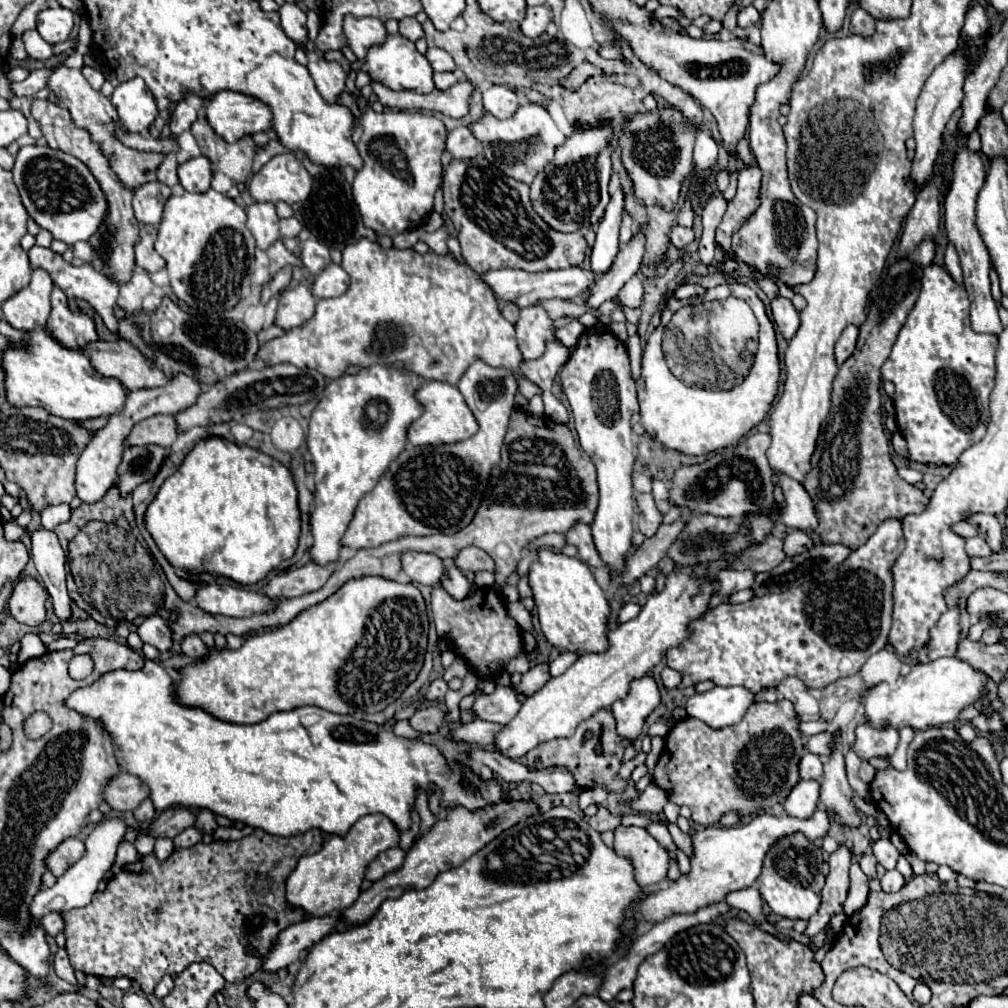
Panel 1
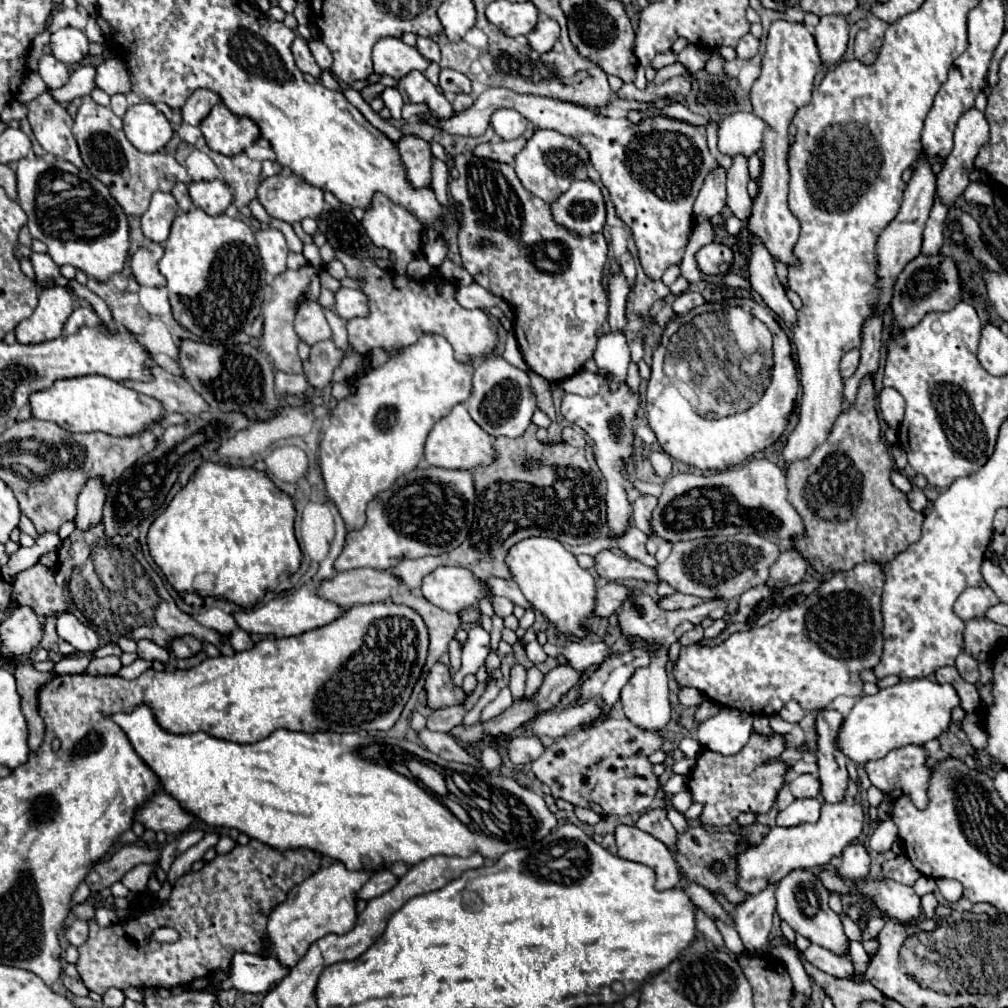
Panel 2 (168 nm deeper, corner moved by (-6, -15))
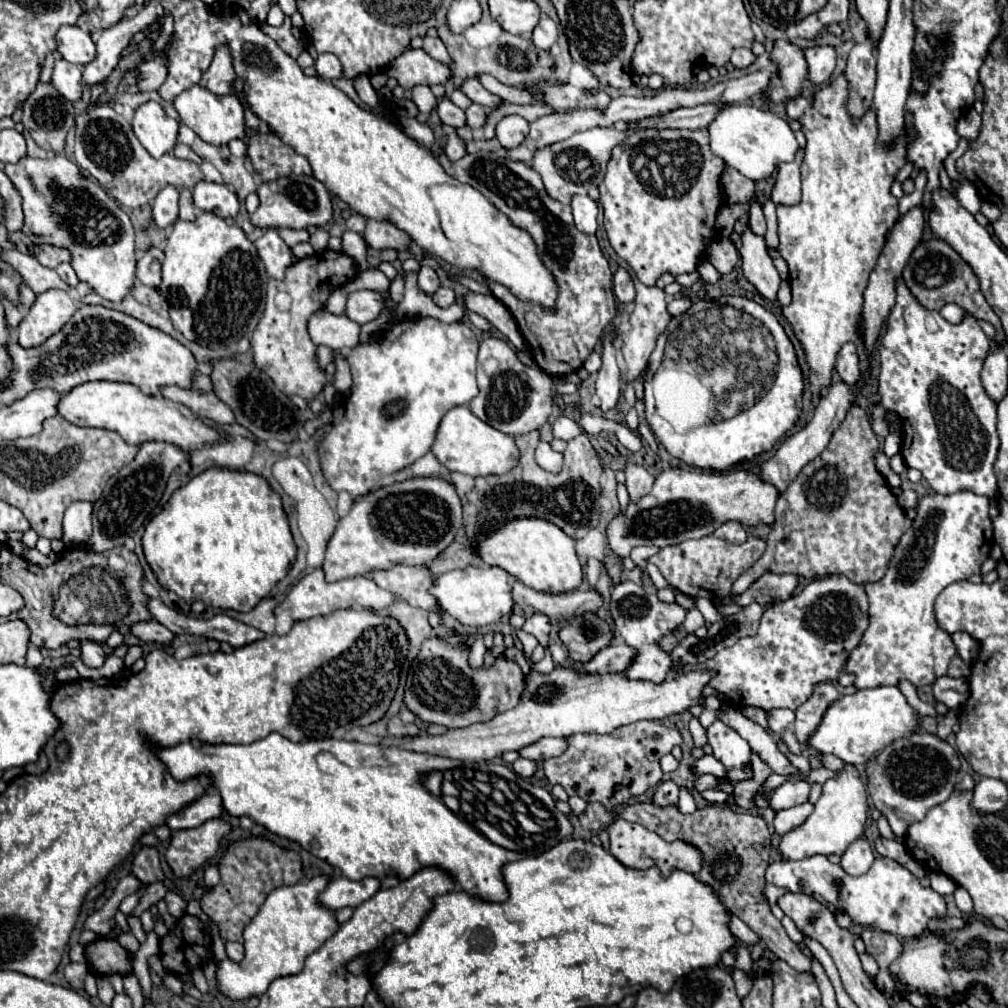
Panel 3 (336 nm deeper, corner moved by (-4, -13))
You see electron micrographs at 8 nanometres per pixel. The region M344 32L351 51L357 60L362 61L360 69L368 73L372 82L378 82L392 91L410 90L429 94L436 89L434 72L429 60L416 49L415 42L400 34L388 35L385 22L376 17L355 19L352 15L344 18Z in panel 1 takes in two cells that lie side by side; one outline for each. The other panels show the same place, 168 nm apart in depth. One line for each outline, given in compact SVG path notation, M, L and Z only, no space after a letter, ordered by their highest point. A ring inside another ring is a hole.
M352 15L344 18L344 32L349 42L351 51L355 53L357 60L364 62L370 47L382 45L388 37L385 22L376 17L363 17L355 19Z
M400 34L388 35L382 45L370 47L360 69L368 73L372 82L382 83L392 91L410 90L429 94L436 89L433 80L434 72L429 60L417 51L415 42L409 41Z

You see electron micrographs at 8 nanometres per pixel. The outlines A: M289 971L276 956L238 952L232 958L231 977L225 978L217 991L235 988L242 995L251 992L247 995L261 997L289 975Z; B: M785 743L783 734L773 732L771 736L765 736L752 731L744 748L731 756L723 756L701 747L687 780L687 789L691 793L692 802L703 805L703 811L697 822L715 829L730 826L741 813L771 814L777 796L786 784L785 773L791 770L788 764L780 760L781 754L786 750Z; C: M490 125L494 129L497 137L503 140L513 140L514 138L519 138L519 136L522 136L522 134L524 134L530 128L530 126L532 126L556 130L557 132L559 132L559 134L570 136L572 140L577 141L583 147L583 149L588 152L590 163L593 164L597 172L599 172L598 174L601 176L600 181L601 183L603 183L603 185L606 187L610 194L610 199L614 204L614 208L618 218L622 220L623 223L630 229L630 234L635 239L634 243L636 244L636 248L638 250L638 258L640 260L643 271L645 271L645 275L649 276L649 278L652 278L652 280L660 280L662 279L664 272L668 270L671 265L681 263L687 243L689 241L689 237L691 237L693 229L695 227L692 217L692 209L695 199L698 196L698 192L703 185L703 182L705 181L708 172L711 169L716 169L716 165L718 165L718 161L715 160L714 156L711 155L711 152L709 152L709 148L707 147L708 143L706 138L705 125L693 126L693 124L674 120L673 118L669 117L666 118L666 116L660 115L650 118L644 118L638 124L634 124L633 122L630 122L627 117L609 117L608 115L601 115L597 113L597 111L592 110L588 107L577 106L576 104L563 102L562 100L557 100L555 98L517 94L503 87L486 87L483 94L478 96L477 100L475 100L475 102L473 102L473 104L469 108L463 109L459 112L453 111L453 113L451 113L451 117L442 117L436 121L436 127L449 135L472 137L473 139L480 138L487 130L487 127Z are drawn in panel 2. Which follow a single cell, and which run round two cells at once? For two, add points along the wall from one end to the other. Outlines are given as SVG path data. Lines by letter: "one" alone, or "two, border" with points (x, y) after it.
A: one
B: one
C: two, border (490, 124), (490, 116), (499, 107), (509, 107), (518, 111), (531, 125)

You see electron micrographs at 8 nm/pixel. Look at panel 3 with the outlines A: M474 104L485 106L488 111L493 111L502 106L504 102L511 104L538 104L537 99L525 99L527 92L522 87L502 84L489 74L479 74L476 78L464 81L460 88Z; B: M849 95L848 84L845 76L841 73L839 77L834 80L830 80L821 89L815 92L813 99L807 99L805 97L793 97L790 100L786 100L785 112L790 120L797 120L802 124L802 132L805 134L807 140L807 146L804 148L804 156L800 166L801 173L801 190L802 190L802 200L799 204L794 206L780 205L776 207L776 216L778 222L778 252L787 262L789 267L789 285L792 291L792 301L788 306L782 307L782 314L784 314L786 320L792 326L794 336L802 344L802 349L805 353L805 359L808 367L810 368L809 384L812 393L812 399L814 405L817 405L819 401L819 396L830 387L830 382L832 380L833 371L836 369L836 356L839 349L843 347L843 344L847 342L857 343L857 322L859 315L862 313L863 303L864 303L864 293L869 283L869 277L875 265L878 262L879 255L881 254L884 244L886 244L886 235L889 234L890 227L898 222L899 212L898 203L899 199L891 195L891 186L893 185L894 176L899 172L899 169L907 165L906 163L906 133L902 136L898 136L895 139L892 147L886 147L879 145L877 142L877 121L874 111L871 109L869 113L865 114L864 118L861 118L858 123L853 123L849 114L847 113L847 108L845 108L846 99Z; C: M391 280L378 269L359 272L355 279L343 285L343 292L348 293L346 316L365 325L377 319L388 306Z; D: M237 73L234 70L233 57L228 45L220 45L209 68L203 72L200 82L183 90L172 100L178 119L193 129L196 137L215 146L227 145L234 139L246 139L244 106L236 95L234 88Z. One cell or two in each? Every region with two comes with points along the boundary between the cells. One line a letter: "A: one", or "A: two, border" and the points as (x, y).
A: two, border (478, 77), (478, 80), (486, 89), (498, 95), (504, 101)
B: one
C: two, border (348, 293), (358, 289), (370, 289), (379, 291), (387, 298)
D: two, border (198, 82), (213, 92), (234, 92)

